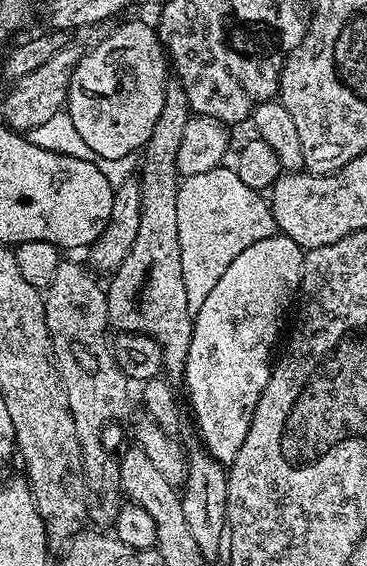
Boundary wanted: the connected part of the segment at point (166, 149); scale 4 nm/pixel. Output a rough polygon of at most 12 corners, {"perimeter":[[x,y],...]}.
{"perimeter":[[168,79],[137,172],[141,224],[105,288],[110,327],[187,368],[175,155],[192,115]]}

